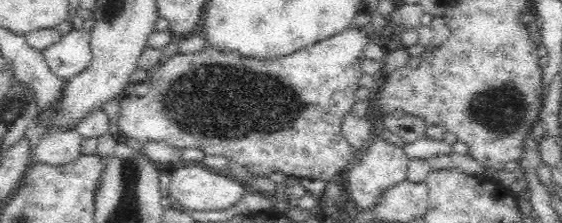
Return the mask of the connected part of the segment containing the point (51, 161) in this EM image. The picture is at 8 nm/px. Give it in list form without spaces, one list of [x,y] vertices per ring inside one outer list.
[[[52,128],[46,131],[33,149],[31,161],[36,164],[63,166],[81,156],[82,136],[76,130]]]

